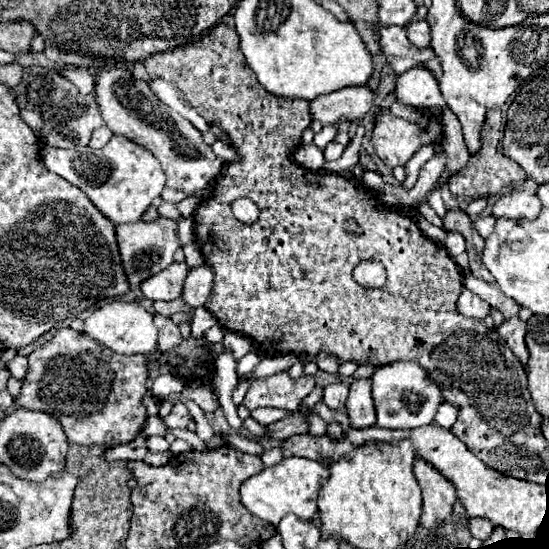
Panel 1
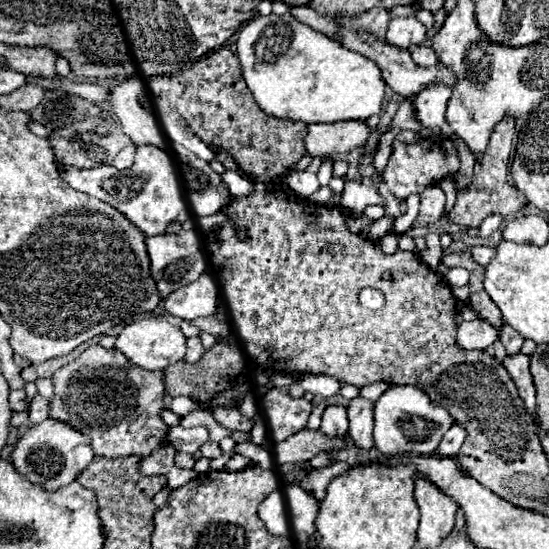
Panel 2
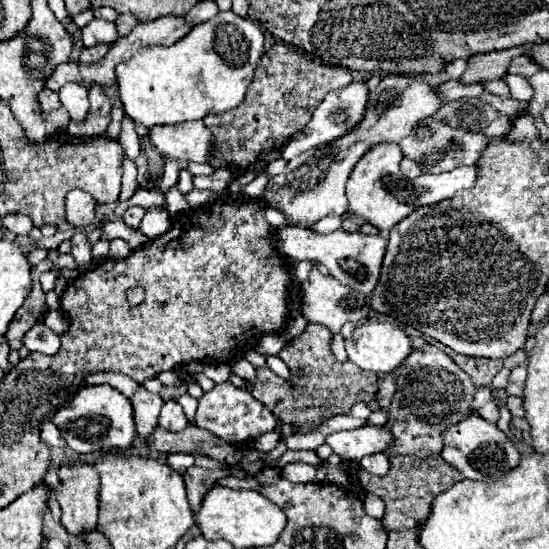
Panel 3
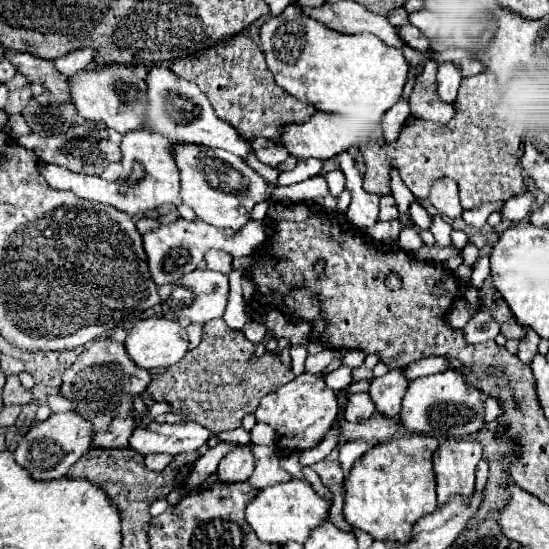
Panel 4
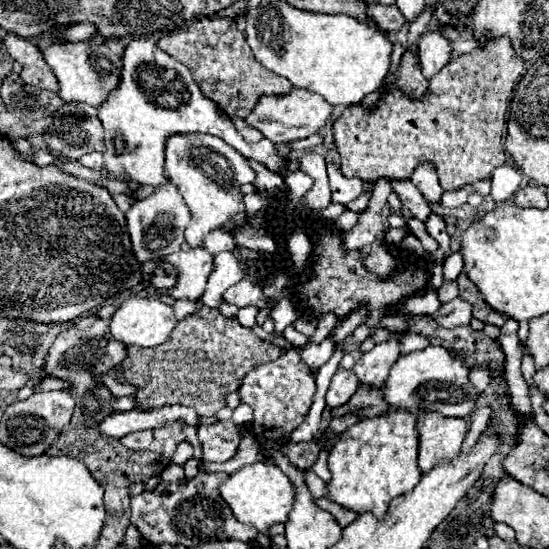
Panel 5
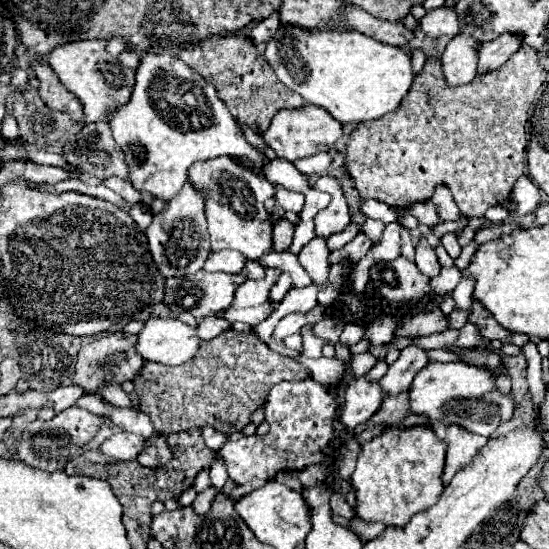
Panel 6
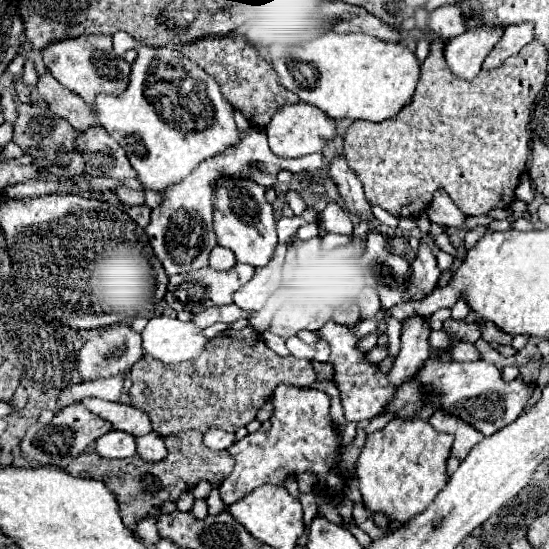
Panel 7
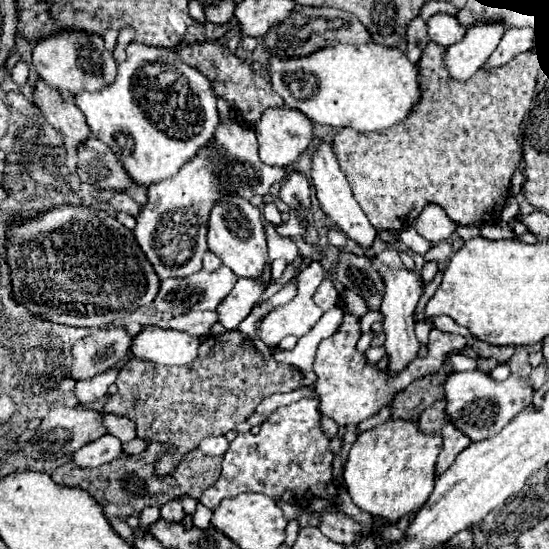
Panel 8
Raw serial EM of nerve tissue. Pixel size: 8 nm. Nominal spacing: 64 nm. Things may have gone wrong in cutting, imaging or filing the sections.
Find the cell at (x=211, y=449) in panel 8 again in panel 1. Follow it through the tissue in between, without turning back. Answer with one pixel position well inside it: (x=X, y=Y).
(x=180, y=417)

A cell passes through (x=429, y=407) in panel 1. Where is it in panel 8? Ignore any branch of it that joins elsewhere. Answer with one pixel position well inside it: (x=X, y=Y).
(x=476, y=405)

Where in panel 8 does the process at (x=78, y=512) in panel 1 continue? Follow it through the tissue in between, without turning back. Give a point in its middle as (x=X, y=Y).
(x=127, y=486)

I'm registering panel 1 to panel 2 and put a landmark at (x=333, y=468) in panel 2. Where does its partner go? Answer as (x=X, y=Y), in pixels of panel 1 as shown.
(x=335, y=441)

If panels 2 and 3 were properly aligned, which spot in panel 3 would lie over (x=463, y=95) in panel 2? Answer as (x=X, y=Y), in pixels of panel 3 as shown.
(x=48, y=98)

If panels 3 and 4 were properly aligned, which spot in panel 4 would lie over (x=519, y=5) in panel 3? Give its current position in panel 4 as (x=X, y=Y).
(x=0, y=7)

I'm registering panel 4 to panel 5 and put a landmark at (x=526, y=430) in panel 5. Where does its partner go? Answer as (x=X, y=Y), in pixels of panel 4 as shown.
(x=546, y=448)

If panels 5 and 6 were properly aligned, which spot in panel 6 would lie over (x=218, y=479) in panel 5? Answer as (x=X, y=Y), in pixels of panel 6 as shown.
(x=238, y=498)

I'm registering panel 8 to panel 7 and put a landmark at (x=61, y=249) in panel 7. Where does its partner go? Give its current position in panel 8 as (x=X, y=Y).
(x=49, y=254)

